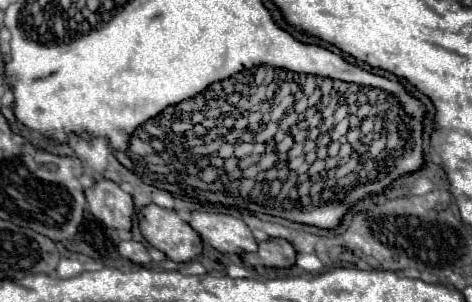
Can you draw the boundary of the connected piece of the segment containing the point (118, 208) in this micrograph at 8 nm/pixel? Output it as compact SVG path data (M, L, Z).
M103 179L85 191L91 213L111 229L131 231L133 227L133 197L125 193L117 183Z

